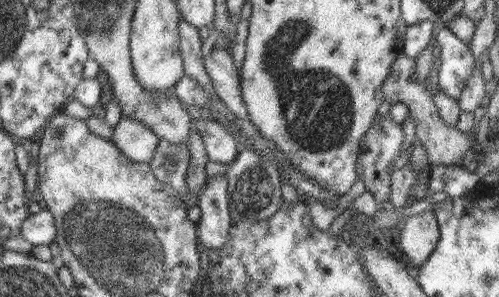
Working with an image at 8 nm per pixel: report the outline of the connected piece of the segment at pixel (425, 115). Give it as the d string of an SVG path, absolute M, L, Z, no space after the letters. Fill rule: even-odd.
M400 54L390 67L388 76L383 84L383 97L385 102L404 103L409 110L409 117L412 118L415 126L415 138L424 145L428 155L428 162L434 165L456 165L460 163L466 150L473 147L475 141L471 131L467 133L448 126L439 115L437 106L434 104L431 86L427 83L417 81L416 61L409 56Z

